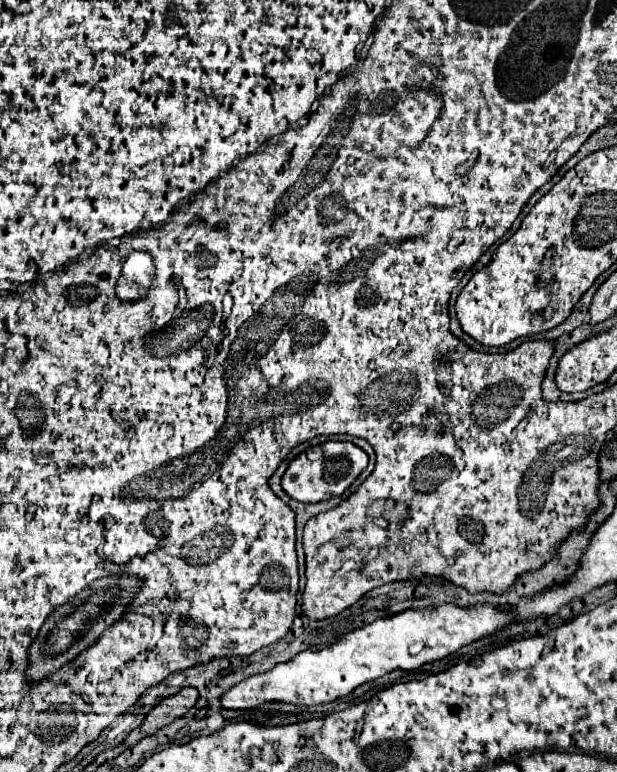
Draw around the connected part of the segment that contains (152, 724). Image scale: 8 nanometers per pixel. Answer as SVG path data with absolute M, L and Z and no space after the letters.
M191 687L191 689L187 689L187 691L181 691L181 693L177 693L177 695L165 697L159 705L155 705L155 707L145 715L145 719L143 719L143 723L141 723L141 727L139 727L139 733L137 733L137 729L131 731L131 733L127 735L127 739L125 739L119 747L121 747L121 749L127 749L127 747L131 747L131 745L135 745L139 739L147 737L147 733L155 733L155 731L163 729L165 725L173 723L175 719L183 717L183 715L197 703L197 699L199 699L199 691L197 691L195 687Z

